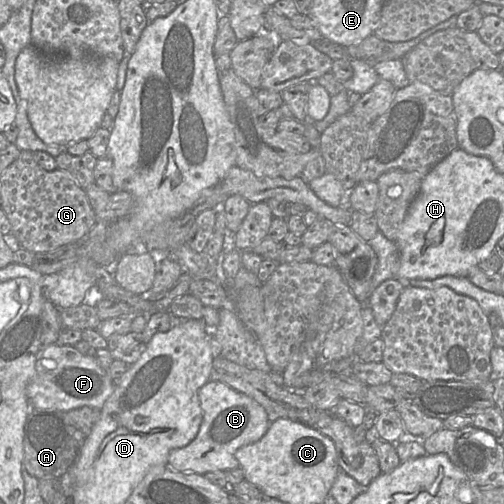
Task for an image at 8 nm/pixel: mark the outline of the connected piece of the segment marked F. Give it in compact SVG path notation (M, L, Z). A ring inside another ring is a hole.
M57 343L42 346L35 364L36 376L26 393L31 405L42 411L70 411L83 406L101 409L114 390L114 382L94 357L81 354L74 346Z

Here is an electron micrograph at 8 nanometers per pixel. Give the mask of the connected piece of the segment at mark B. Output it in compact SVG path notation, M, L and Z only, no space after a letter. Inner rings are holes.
M209 380L200 388L198 396L203 418L197 436L187 446L171 450L168 466L174 471L199 475L239 468L235 452L243 446L258 441L269 429L271 422L265 409L225 383L213 380Z

